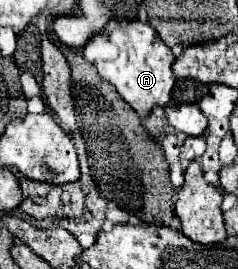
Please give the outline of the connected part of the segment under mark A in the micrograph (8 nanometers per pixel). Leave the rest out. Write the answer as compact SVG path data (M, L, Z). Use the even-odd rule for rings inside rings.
M142 20L120 22L112 32L108 32L108 40L114 45L116 57L111 60L94 62L100 78L108 80L116 92L138 112L138 116L146 116L152 106L168 106L170 92L174 88L172 78L172 50L158 38L158 32Z

